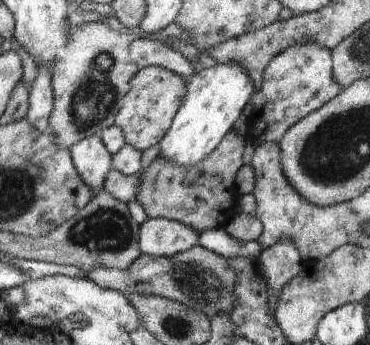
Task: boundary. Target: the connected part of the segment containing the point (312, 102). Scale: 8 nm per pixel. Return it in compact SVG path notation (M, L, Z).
M313 42L289 46L283 53L277 54L264 69L261 89L251 97L254 113L250 121L250 139L254 145L263 142L279 141L283 134L306 115L317 111L328 101L337 97L344 87L334 80L332 72L332 53Z

